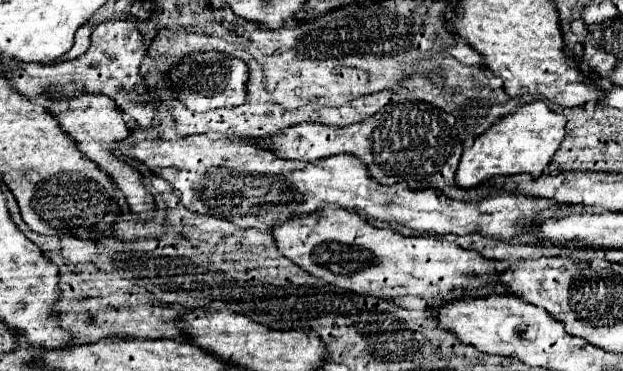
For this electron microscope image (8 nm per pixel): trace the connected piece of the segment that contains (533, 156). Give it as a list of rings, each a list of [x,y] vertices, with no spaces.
[[[541,99],[515,109],[481,133],[475,143],[463,151],[457,169],[457,185],[469,189],[497,175],[541,175],[565,137],[565,123],[565,115],[549,111]]]

